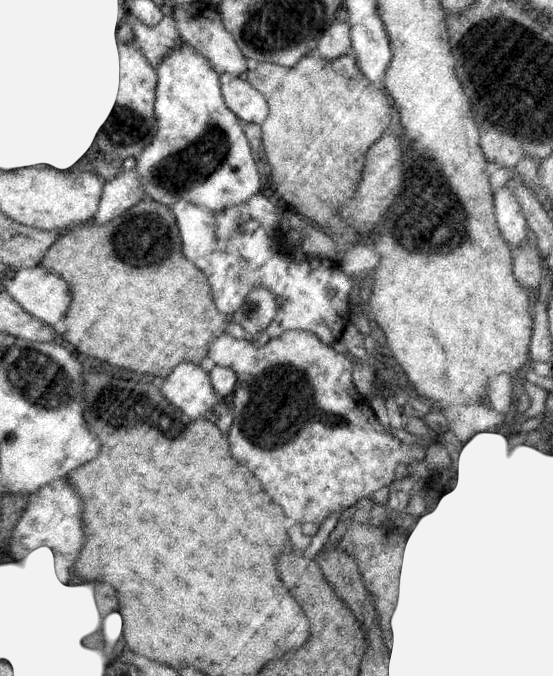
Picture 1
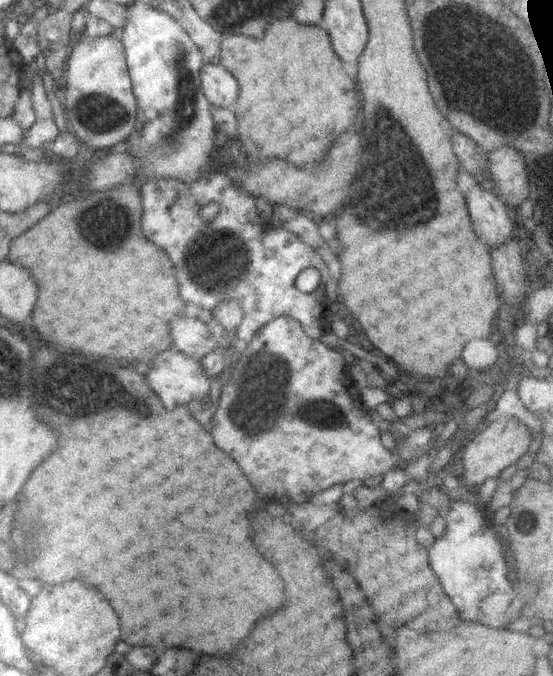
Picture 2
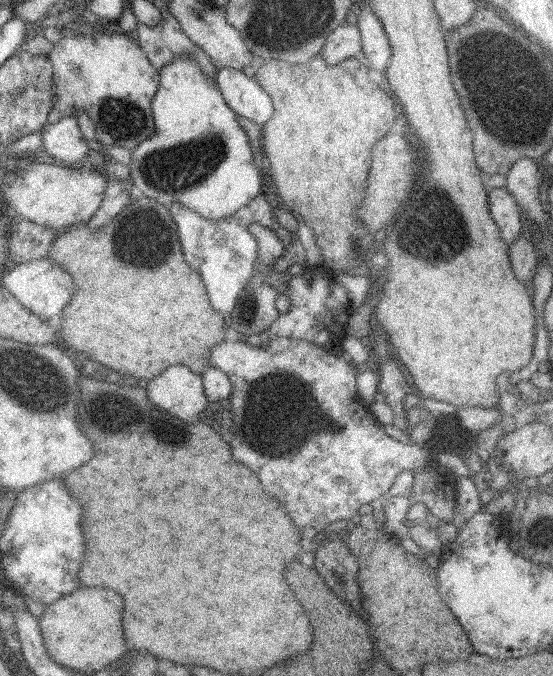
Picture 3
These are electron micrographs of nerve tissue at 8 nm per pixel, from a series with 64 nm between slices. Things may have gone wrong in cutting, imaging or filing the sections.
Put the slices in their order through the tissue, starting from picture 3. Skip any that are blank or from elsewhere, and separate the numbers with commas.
3, 1, 2

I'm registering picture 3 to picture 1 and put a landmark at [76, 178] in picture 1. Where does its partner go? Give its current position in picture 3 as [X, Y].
[78, 174]

